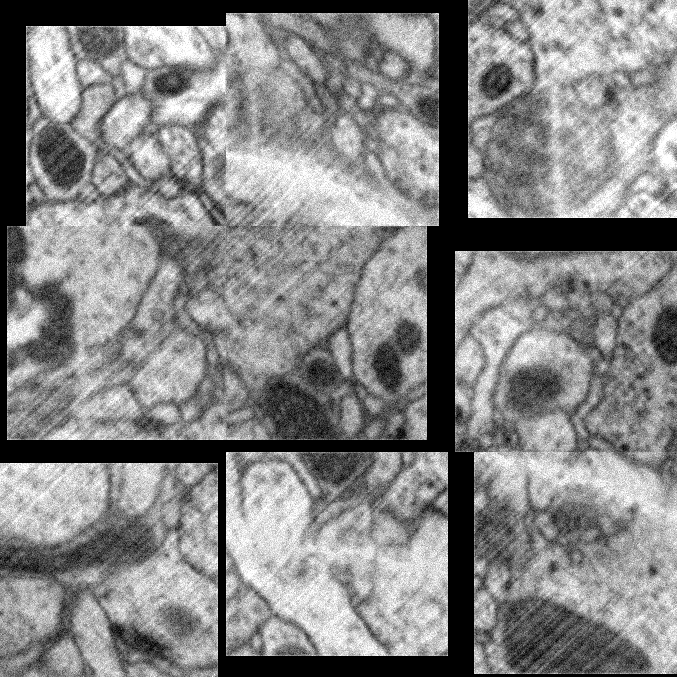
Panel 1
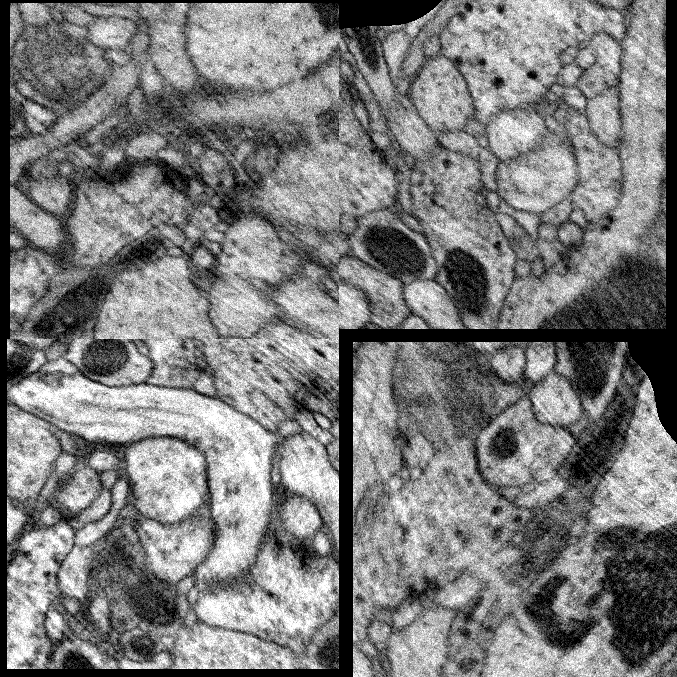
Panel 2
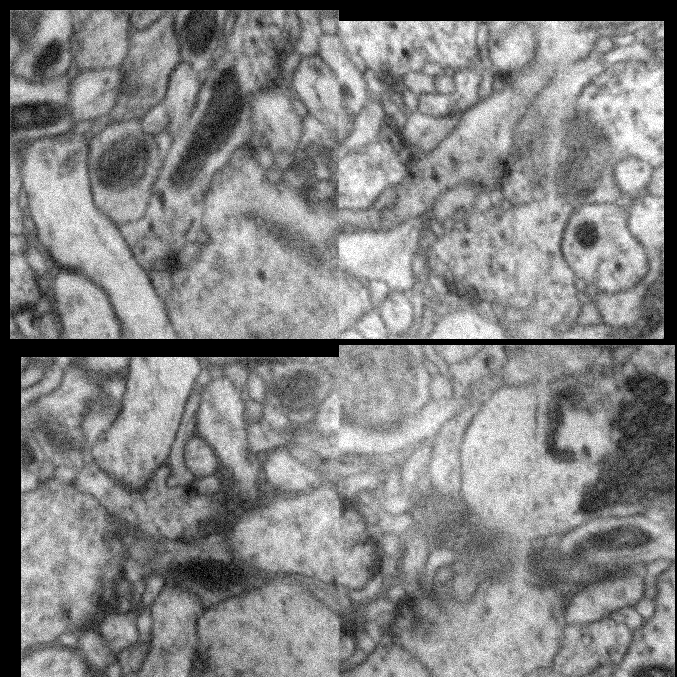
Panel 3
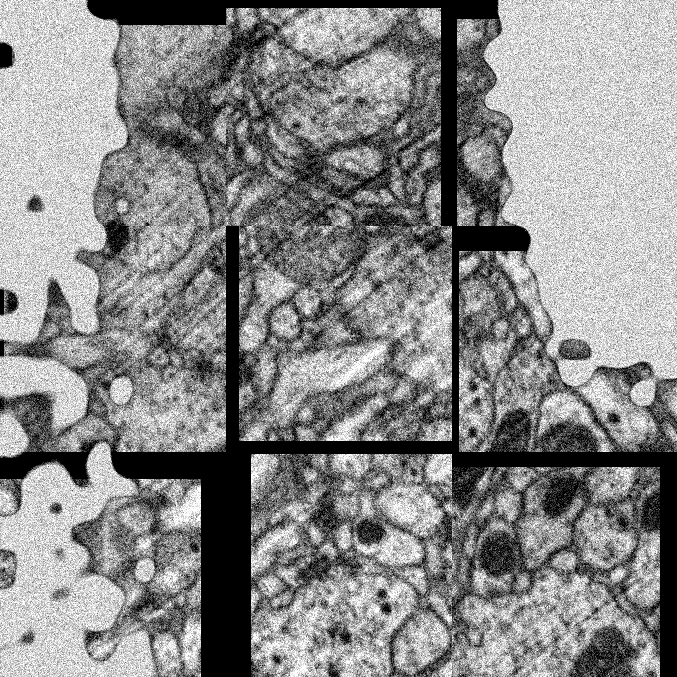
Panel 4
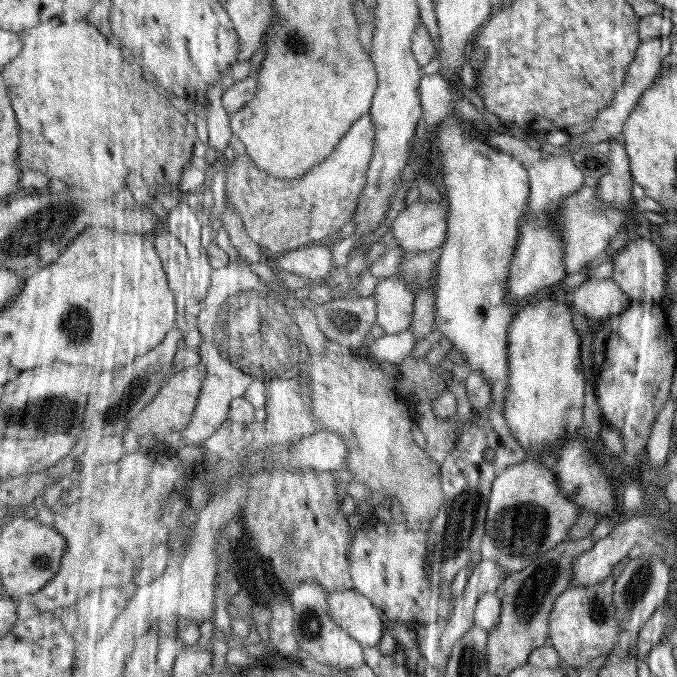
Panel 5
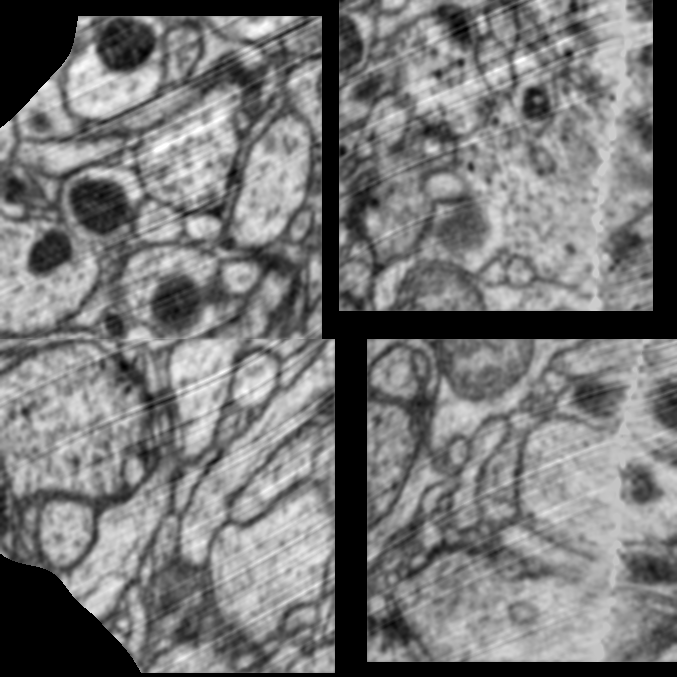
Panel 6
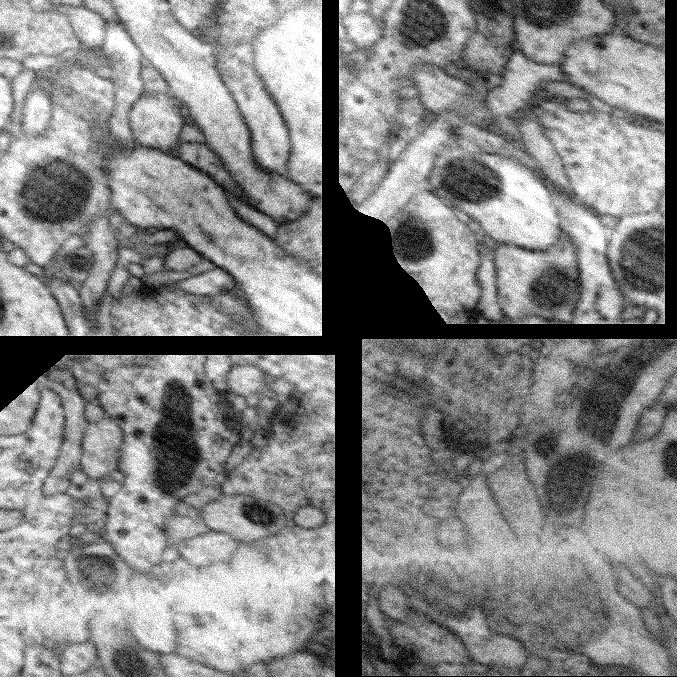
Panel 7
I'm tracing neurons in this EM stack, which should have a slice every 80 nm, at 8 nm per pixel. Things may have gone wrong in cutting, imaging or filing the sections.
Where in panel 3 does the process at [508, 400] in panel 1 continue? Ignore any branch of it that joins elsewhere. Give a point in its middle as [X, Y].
[334, 103]

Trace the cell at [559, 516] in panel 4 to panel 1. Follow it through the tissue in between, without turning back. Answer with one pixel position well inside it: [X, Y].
[98, 100]

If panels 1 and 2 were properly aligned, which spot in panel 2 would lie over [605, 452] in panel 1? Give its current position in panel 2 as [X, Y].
[326, 486]

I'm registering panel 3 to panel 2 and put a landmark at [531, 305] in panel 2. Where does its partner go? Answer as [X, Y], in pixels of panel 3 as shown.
[256, 181]

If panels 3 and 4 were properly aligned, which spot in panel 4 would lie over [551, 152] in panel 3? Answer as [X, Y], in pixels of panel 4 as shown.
[107, 553]

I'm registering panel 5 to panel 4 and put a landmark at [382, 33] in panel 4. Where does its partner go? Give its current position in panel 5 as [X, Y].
[341, 136]

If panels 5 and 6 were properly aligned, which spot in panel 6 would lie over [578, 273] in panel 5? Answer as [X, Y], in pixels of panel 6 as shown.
[198, 254]

